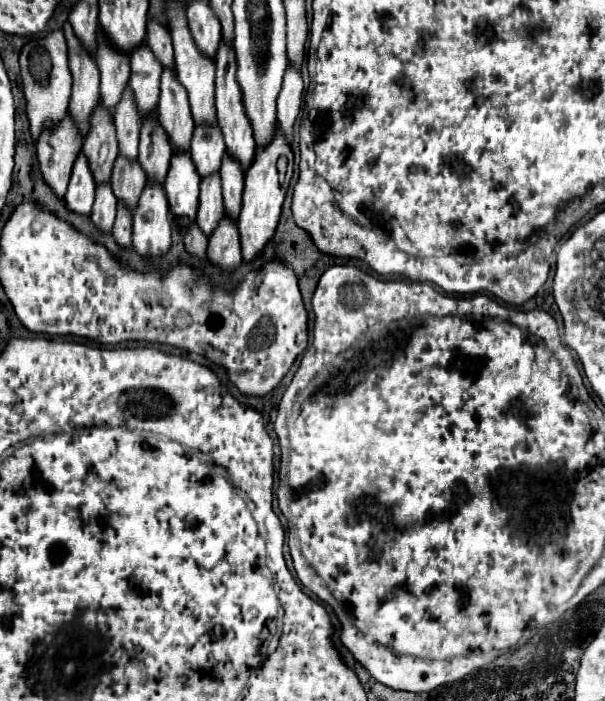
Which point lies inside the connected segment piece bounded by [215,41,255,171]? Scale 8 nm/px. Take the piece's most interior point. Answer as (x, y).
(231, 118)

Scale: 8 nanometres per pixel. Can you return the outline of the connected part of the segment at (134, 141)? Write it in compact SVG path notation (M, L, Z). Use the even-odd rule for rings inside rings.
M127 87L123 93L121 103L115 109L115 129L117 129L117 143L119 143L119 153L133 161L137 159L137 145L139 145L139 131L141 131L141 121L137 107L131 99L131 89Z

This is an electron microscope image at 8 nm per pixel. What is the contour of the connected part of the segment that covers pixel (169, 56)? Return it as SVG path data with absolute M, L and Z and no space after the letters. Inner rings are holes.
M149 21L149 25L147 25L147 45L151 47L153 55L159 59L159 63L163 65L163 69L171 69L171 71L175 69L171 35L157 21Z

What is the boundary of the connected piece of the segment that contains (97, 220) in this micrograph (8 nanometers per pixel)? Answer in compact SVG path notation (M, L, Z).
M109 183L97 185L97 193L95 193L95 205L93 205L93 213L91 213L91 221L95 223L95 227L103 233L109 233L115 221L115 213L117 213L117 199L111 191Z

